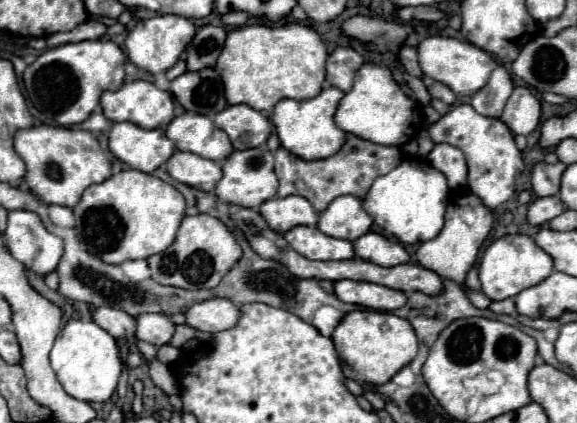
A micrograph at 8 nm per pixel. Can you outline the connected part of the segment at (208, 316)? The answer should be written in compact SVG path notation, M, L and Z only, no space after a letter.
M210 298L204 302L196 302L184 312L186 324L210 334L218 330L228 330L240 318L240 310L238 306L234 306L236 304L232 304L226 298Z

